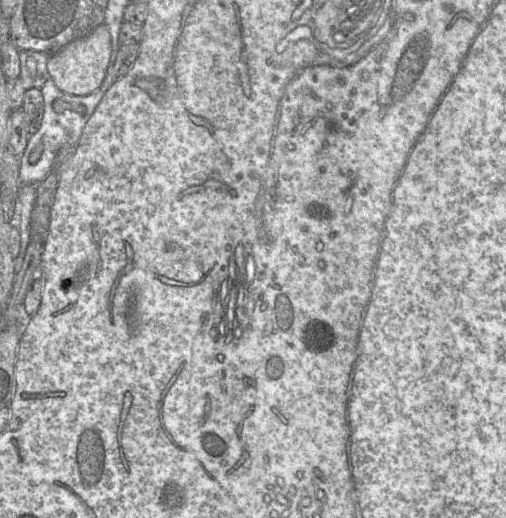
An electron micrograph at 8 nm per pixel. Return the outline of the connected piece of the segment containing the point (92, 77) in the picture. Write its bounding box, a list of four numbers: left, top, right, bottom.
[47,23,112,95]

